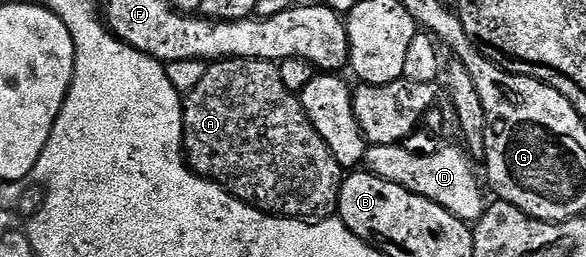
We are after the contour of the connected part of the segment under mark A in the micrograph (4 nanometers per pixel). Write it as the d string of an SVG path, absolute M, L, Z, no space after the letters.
M226 58L210 63L199 84L184 97L181 126L183 129L183 151L189 167L197 175L221 185L235 198L242 200L244 204L250 204L251 207L257 208L261 212L268 212L270 216L288 216L290 218L325 218L336 209L337 200L341 197L341 181L343 179L341 164L335 158L335 154L331 154L327 142L323 142L319 130L315 130L315 126L307 118L300 95L287 90L287 86L283 86L283 78L279 78L279 67L274 61Z

